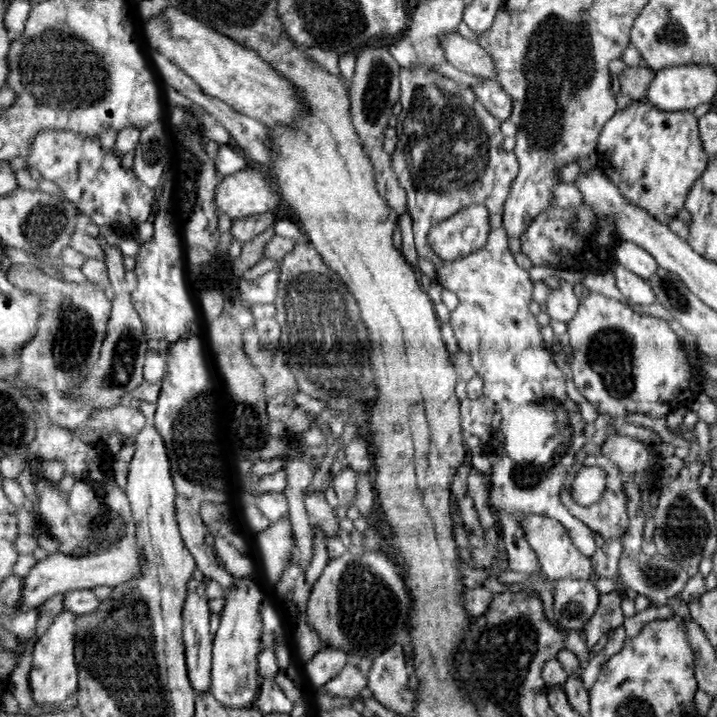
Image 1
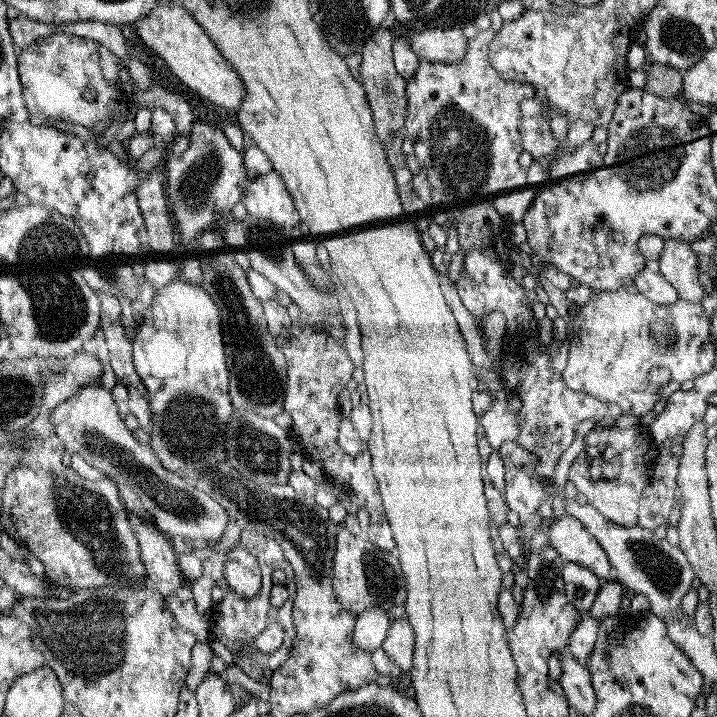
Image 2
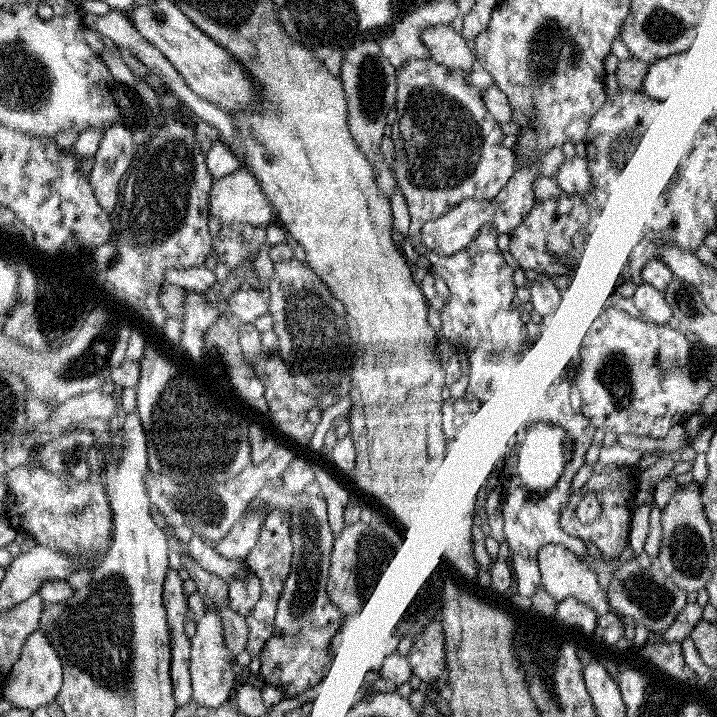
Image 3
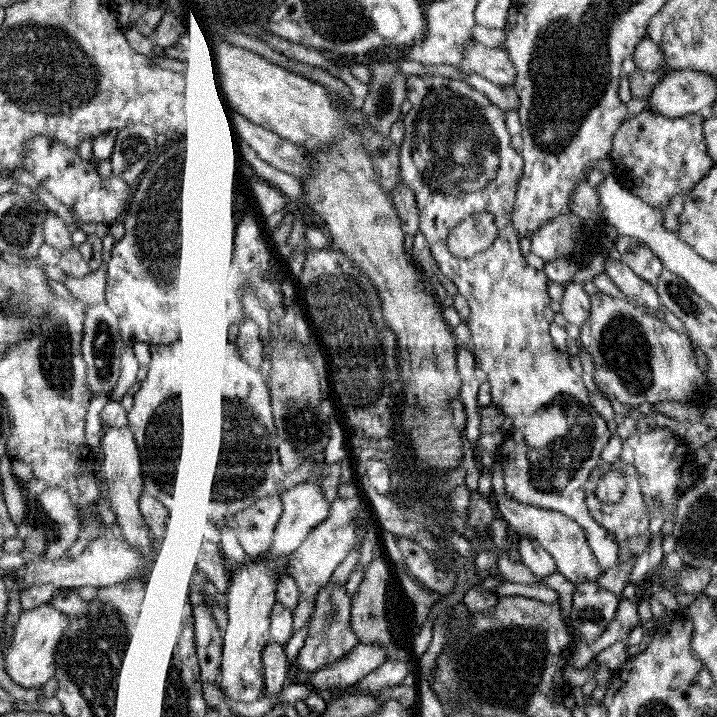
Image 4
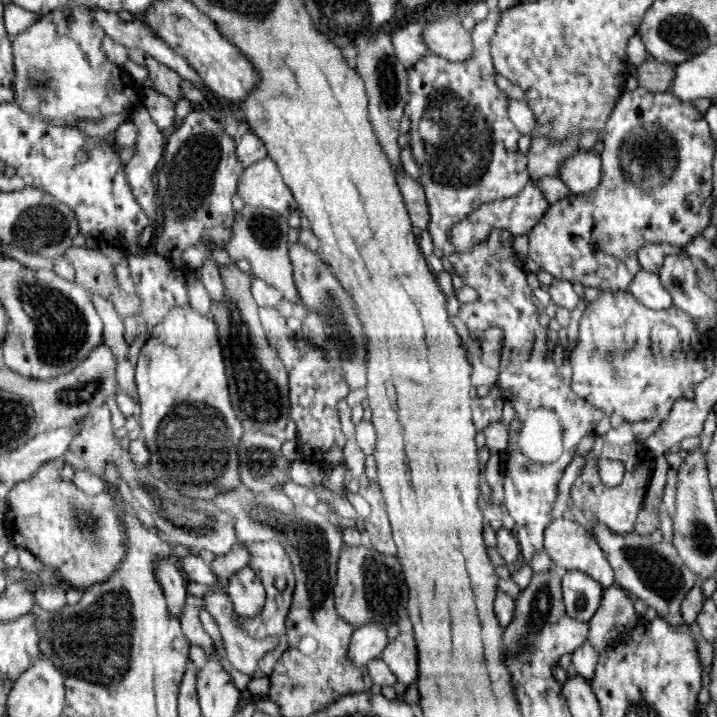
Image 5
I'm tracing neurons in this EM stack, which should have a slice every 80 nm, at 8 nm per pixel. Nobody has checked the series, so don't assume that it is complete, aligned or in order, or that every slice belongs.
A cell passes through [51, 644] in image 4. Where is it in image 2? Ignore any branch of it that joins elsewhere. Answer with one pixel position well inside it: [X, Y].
[36, 703]

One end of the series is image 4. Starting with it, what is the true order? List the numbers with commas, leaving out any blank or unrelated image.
4, 1, 3, 5, 2

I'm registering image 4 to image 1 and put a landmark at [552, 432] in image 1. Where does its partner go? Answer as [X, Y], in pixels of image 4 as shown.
[572, 434]

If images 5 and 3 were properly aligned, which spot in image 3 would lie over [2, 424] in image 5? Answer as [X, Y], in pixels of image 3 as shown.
[0, 406]

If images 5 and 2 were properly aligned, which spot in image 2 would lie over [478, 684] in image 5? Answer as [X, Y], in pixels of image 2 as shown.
[477, 678]

